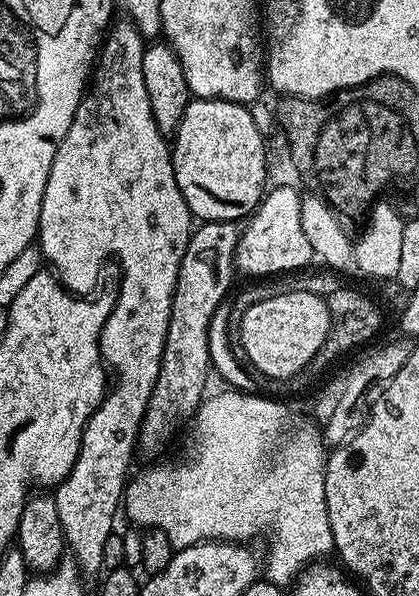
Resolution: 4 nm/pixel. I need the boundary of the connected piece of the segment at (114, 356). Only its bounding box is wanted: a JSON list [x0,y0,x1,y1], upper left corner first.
[36,17,192,577]

